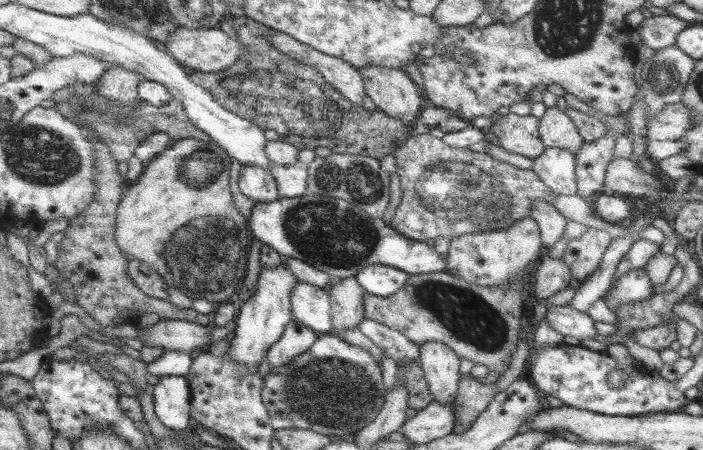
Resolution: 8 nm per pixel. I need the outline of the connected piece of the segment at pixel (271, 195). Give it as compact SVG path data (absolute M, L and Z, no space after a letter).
M242 166L239 186L242 195L256 203L270 203L279 199L276 180L268 169Z

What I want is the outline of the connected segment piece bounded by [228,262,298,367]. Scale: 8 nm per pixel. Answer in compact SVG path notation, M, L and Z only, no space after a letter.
M284 262L273 267L262 267L256 280L256 294L238 308L234 339L228 350L229 357L245 367L260 365L266 358L268 349L283 336L284 329L294 320L292 291L298 282L294 273Z

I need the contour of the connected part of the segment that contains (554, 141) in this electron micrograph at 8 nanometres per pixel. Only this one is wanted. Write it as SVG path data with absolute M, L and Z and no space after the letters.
M548 107L545 109L545 115L539 119L539 137L542 139L545 148L558 148L572 152L572 155L578 155L585 142L578 132L576 125L570 120L570 117L560 111L558 107Z

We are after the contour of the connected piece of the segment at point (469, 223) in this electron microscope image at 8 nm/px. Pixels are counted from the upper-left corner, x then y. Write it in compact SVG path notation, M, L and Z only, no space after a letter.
M430 133L412 135L394 154L397 173L403 187L401 205L396 208L391 227L414 241L426 243L439 237L452 240L466 234L506 230L516 223L531 217L532 205L536 201L554 203L556 194L551 191L534 171L520 170L510 164L491 158L486 152L447 146L441 138Z

